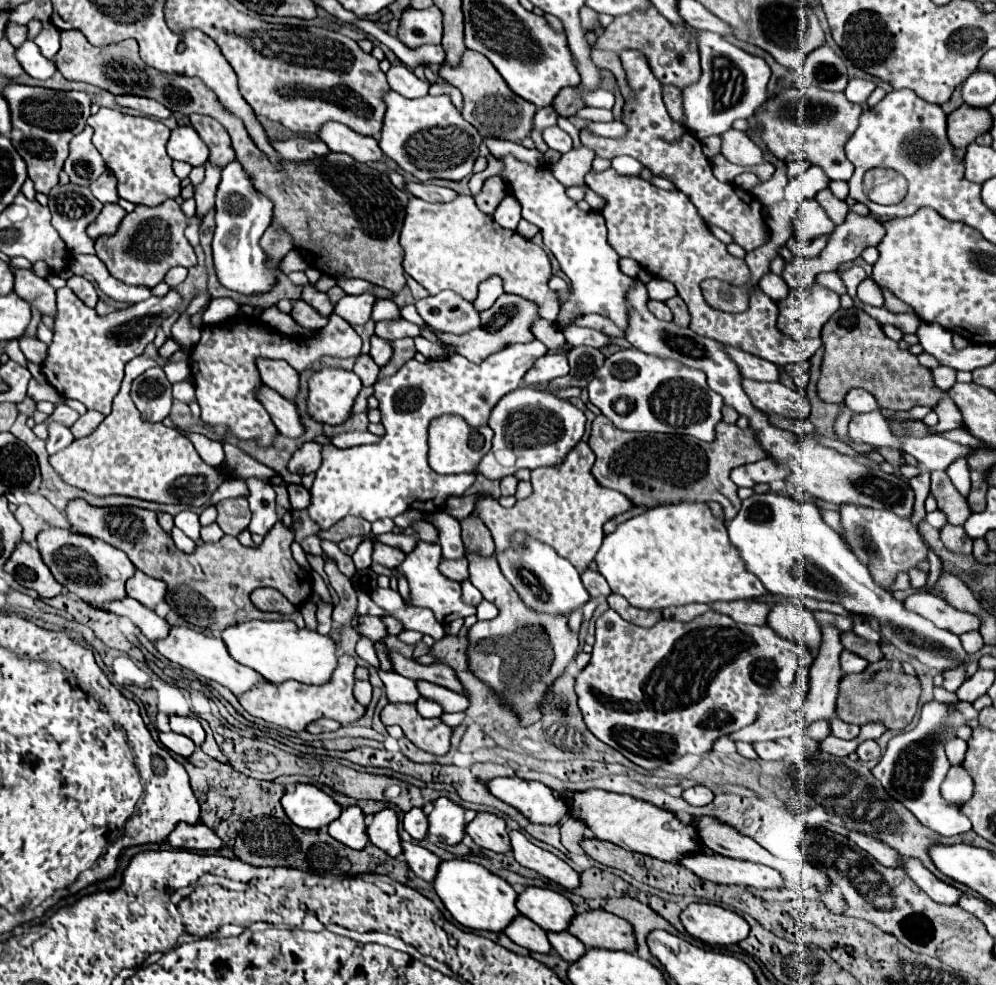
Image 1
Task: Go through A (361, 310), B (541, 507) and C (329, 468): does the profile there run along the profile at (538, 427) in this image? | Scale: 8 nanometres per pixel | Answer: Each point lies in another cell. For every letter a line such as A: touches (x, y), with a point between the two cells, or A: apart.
A: apart
B: touches (560, 463)
C: touches (499, 400)

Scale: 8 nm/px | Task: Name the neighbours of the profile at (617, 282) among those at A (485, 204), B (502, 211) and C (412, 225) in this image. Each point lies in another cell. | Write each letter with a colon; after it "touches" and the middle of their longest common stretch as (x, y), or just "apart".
A: touches (503, 183)
B: touches (517, 203)
C: touches (558, 312)

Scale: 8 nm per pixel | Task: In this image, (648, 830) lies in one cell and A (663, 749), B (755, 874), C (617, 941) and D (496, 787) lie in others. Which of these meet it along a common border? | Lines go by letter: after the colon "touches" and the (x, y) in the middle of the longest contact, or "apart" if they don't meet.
A: apart
B: touches (689, 853)
C: apart
D: touches (567, 806)

